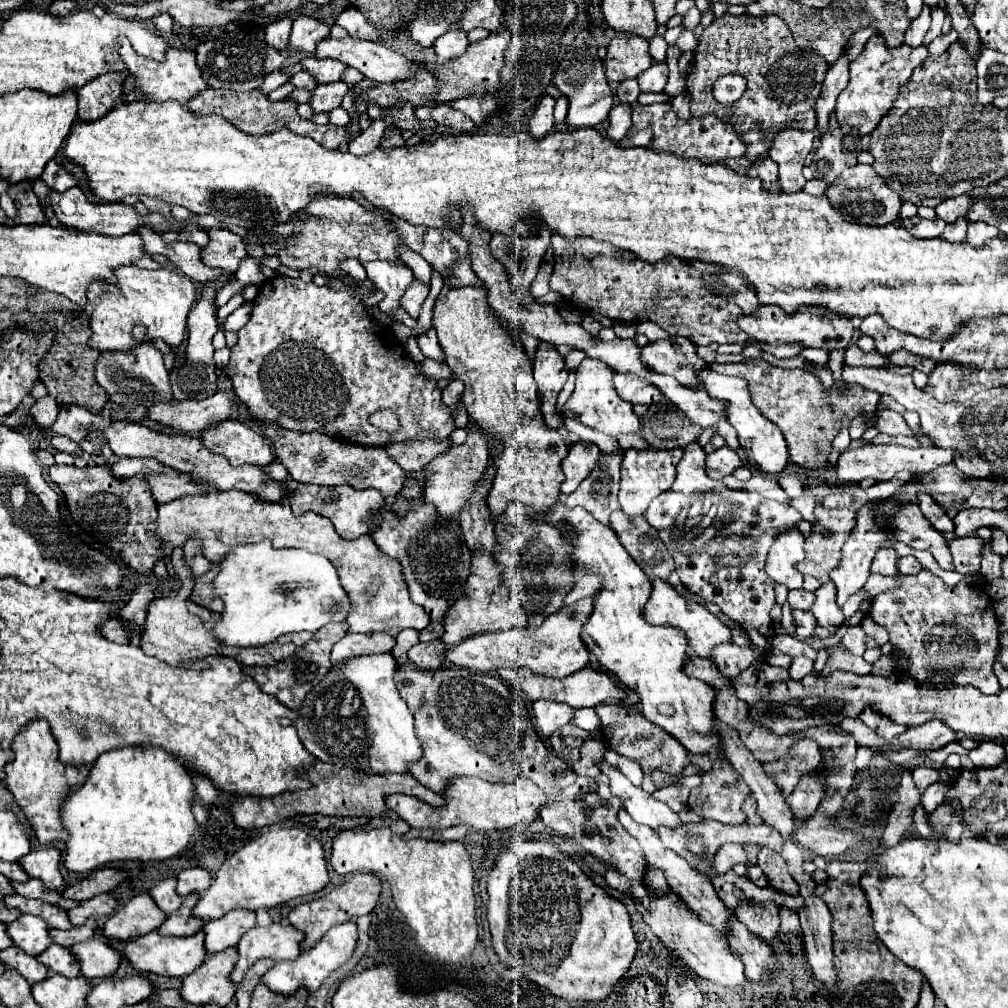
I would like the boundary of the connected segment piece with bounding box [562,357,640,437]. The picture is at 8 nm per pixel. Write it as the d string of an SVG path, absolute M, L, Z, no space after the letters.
M586 357L580 363L580 367L576 369L576 387L574 387L574 391L562 411L566 417L576 419L582 425L588 425L592 429L608 433L612 437L616 437L618 433L638 433L638 429L640 429L638 415L632 411L630 403L622 401L616 395L612 377L614 377L614 369L610 369L610 365L606 365L604 361Z

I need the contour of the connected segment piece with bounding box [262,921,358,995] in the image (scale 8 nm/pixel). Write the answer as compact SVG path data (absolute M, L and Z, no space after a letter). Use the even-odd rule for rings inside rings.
M346 921L346 923L340 923L332 929L328 929L328 933L322 937L320 943L316 943L316 947L312 947L310 951L302 951L298 959L294 961L278 961L264 977L262 977L262 983L272 989L274 993L282 993L282 995L294 995L298 987L306 987L310 993L316 991L322 981L332 973L336 971L338 967L342 967L354 953L356 949L356 941L358 941L358 929L356 929L356 923L354 921Z

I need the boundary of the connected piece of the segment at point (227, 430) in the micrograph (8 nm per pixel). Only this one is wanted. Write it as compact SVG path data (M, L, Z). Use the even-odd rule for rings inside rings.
M234 419L202 431L202 445L230 461L230 465L258 465L264 467L274 461L270 443L250 425Z

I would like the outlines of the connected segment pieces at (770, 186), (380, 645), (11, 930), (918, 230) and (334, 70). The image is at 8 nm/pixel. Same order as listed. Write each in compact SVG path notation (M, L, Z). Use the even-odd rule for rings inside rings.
M766 157L766 159L758 161L758 163L748 171L748 175L762 179L764 189L768 189L768 191L780 191L780 185L778 185L778 165L776 165L772 159Z
M348 633L342 641L332 647L332 665L338 665L342 659L352 655L372 655L390 651L396 645L396 639L390 633Z
M20 915L16 921L8 923L6 927L8 927L8 935L12 937L12 941L26 953L38 955L52 945L50 935L48 935L50 927L42 917Z
M918 215L910 217L910 219L898 219L898 223L908 229L910 233L914 233L914 237L920 237L920 239L934 239L934 237L940 237L946 223L942 219L922 219Z
M308 57L302 61L302 67L314 75L314 79L324 85L324 83L332 83L332 81L340 81L340 75L344 73L346 65L342 61L334 61L334 59L318 59L318 57Z

